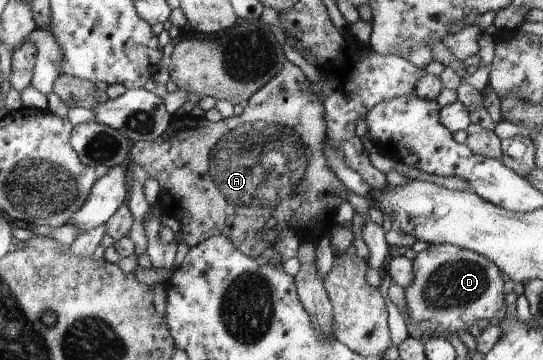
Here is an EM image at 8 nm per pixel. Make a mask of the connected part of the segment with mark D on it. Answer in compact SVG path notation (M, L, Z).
M432 244L412 260L414 279L404 290L408 311L405 315L406 326L413 337L421 336L425 340L426 332L449 332L467 330L469 326L477 324L479 320L493 318L495 312L505 305L507 280L501 276L499 268L492 260L481 256L469 249L459 248L452 244Z

